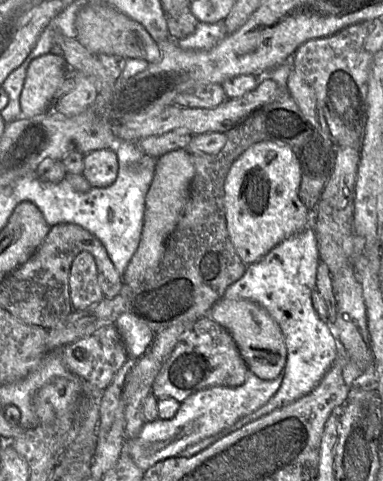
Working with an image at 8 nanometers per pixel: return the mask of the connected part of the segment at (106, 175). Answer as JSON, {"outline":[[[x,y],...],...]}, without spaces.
{"outline":[[[99,149],[84,155],[82,176],[92,188],[112,185],[118,175],[119,163],[113,149]]]}

